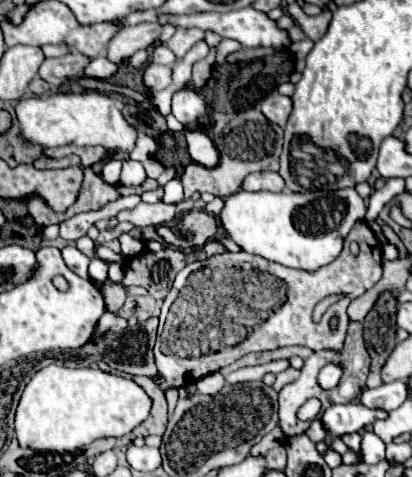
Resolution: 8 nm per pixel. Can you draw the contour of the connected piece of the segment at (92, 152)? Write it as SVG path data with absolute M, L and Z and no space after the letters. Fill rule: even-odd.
M65 145L65 147L57 147L57 149L45 149L45 153L53 153L53 155L55 153L75 153L81 157L81 167L91 167L109 155L109 151L105 147L73 147L73 145Z

